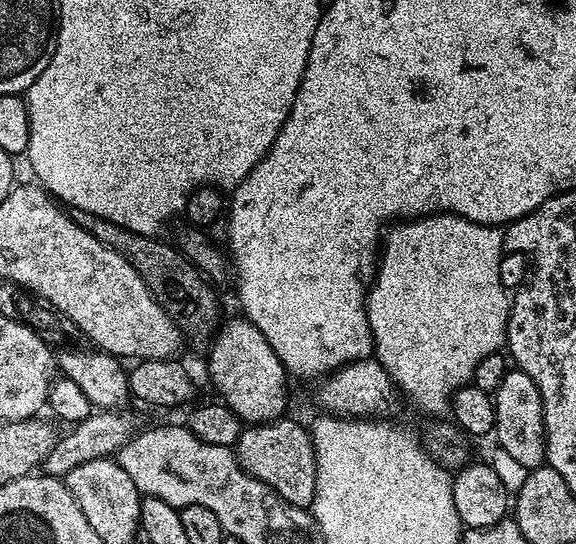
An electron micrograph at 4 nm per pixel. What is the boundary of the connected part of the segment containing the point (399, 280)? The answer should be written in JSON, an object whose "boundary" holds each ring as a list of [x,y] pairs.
{"boundary":[[[436,213],[407,222],[399,221],[386,232],[375,278],[372,279],[370,288],[365,296],[373,355],[374,358],[379,360],[379,364],[391,375],[396,388],[402,394],[404,391],[421,410],[428,411],[431,415],[439,415],[442,411],[446,412],[450,408],[451,398],[454,397],[455,392],[460,391],[462,387],[468,386],[474,380],[477,365],[481,365],[481,361],[485,361],[485,357],[504,350],[507,341],[507,318],[511,312],[512,296],[509,294],[509,291],[507,295],[507,287],[503,284],[503,275],[499,272],[499,262],[502,261],[503,254],[505,254],[503,231],[499,227],[490,227],[484,223],[474,223],[468,219],[462,219],[459,215]]]}

